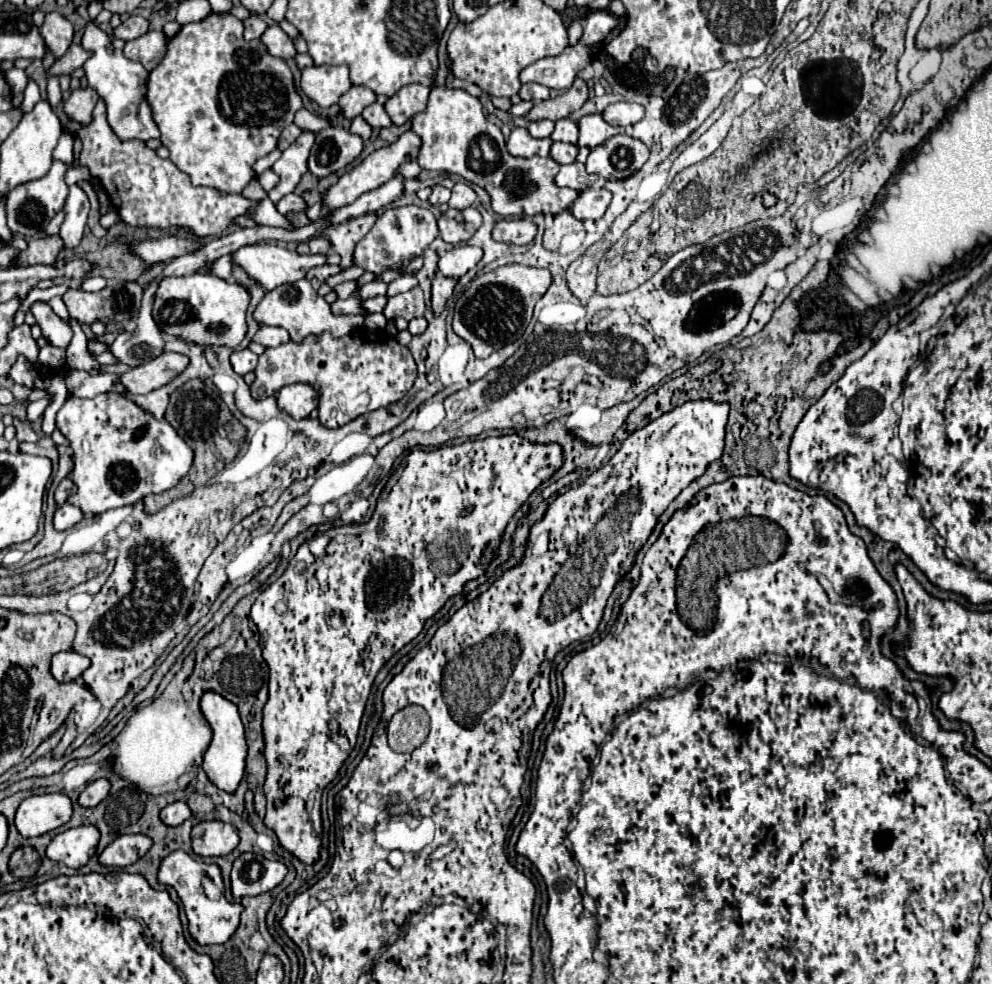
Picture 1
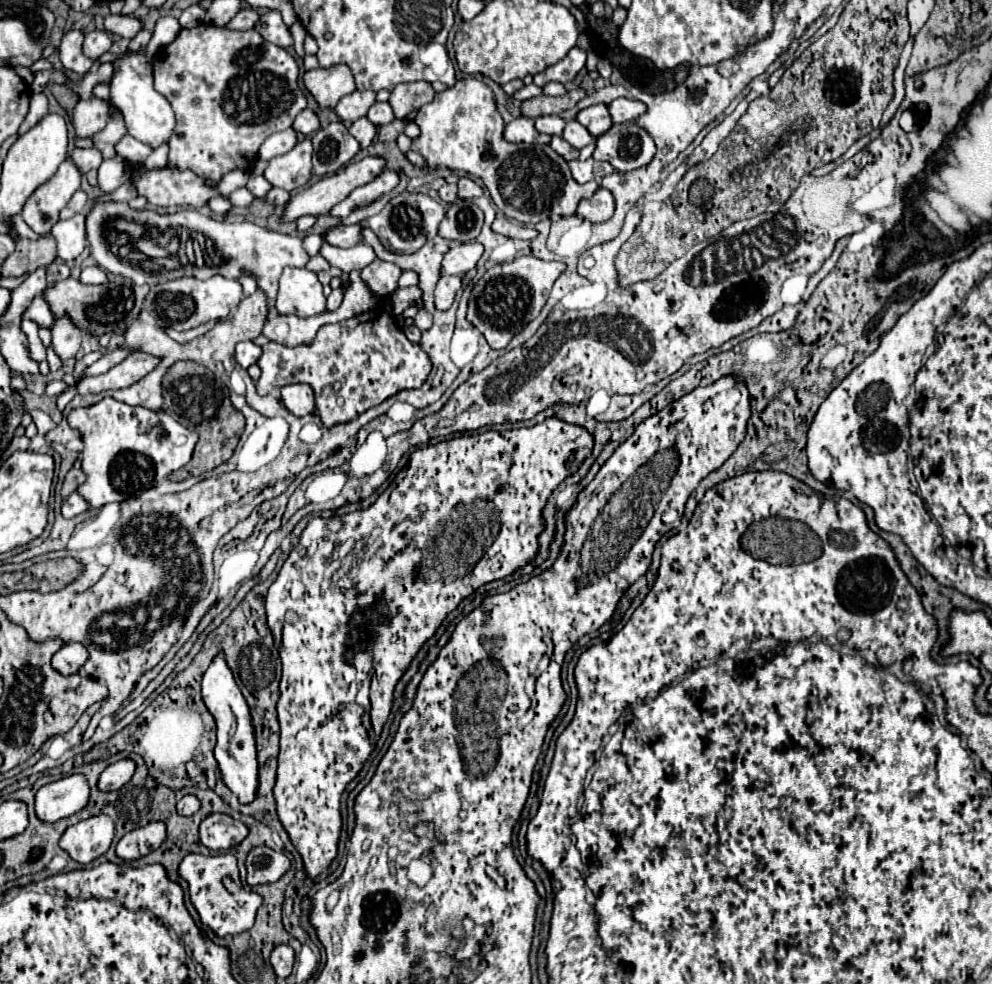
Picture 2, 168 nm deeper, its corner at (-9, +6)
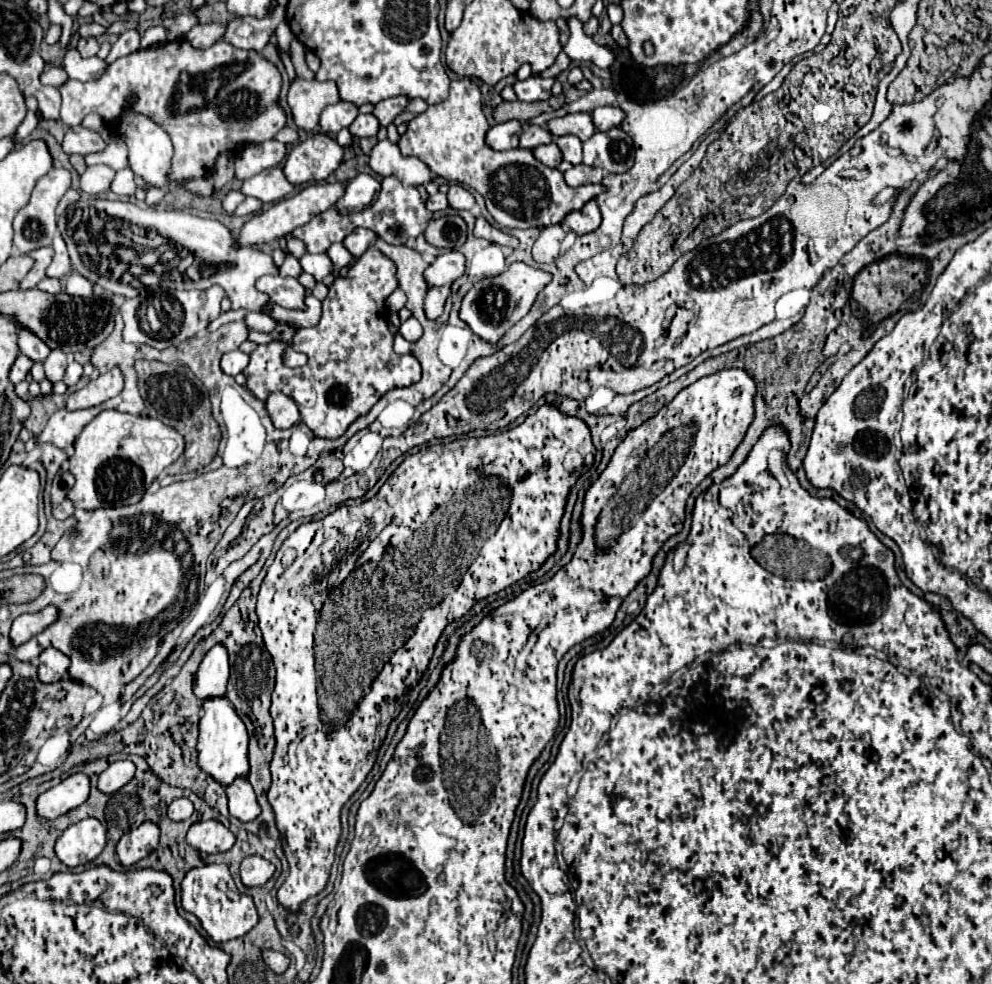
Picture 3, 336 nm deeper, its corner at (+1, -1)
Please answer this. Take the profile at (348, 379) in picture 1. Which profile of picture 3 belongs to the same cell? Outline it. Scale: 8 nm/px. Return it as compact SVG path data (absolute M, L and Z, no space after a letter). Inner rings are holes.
M369 247L369 249L365 251L365 255L359 257L355 265L351 265L347 277L337 277L337 279L335 279L333 287L329 289L329 295L327 295L325 301L323 301L323 315L321 315L321 321L319 321L315 327L299 329L299 331L293 335L291 347L297 349L297 351L301 351L301 353L305 353L305 355L309 357L309 363L307 363L305 367L289 369L289 367L283 363L283 359L281 359L283 349L287 347L283 341L271 341L271 343L267 343L267 345L257 345L257 349L249 355L251 361L249 361L249 365L247 365L247 373L243 373L243 375L247 377L247 389L249 389L257 399L261 399L261 401L265 401L273 391L281 391L281 393L289 395L289 397L297 403L303 423L305 423L305 425L315 433L315 437L337 439L337 437L341 437L341 435L347 431L347 427L349 427L357 417L369 413L369 409L371 409L371 407L373 407L373 405L375 405L375 403L377 403L377 401L379 401L387 391L391 391L391 389L395 389L395 387L409 387L409 385L417 383L417 381L421 379L421 365L419 365L419 361L417 361L413 355L397 355L397 353L393 351L393 339L395 339L395 335L391 333L391 329L389 329L389 325L387 325L387 315L385 315L385 313L388 313L387 308L384 308L386 298L389 296L389 293L393 293L393 291L399 287L399 281L397 281L395 271L397 271L397 267L393 265L393 261L389 261L389 257L385 257L385 255L383 255L379 249L375 249L375 247Z

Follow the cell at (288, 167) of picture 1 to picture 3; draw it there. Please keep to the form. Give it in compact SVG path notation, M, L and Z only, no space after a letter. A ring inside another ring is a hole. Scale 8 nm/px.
M281 167L265 169L265 171L257 173L255 177L243 181L243 187L241 187L243 195L257 197L263 203L279 201L279 199L287 197L291 191L293 191L293 185L285 179Z

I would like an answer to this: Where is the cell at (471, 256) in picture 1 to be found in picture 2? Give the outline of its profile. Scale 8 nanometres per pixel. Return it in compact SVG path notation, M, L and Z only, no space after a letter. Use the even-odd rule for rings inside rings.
M467 242L451 248L445 258L443 258L443 274L455 274L455 276L465 276L469 270L475 268L477 260L483 254L483 244L479 242Z

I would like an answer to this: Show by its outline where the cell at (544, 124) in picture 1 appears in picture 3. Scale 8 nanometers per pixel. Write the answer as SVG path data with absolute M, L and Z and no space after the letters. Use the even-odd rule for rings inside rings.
M525 125L523 133L519 137L519 147L523 149L535 149L539 145L547 145L551 143L553 137L545 127L537 127L537 125Z

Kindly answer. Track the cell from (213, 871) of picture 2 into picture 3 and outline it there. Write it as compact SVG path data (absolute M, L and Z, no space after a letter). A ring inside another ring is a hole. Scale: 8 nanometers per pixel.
M211 863L211 865L191 869L181 883L181 903L185 911L199 917L203 929L209 933L209 937L215 943L237 939L249 933L259 921L253 899L249 895L239 893L229 873L229 867L225 863Z

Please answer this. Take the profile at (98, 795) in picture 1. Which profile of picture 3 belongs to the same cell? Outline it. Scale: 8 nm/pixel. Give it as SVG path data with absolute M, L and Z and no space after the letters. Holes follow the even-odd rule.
M115 761L99 775L99 791L113 793L127 785L135 775L135 765L131 761Z

